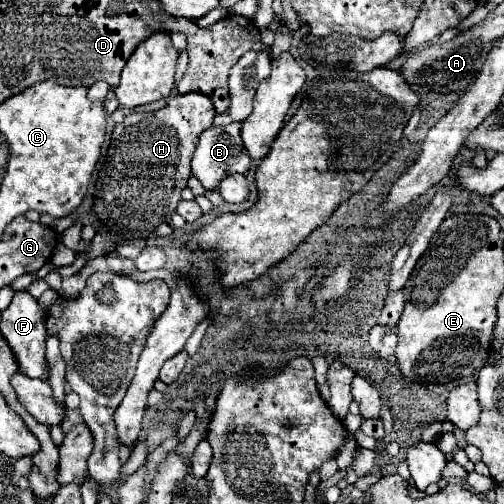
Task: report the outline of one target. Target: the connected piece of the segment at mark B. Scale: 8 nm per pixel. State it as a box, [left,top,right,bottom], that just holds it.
[193,124,251,190]

